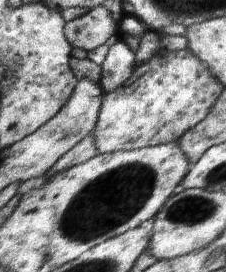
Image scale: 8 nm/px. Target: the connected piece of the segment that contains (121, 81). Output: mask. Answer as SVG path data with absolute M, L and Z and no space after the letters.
M118 36L114 45L108 49L106 58L102 67L102 87L105 87L106 93L118 90L125 85L132 75L134 69L134 51L124 43L124 40Z

